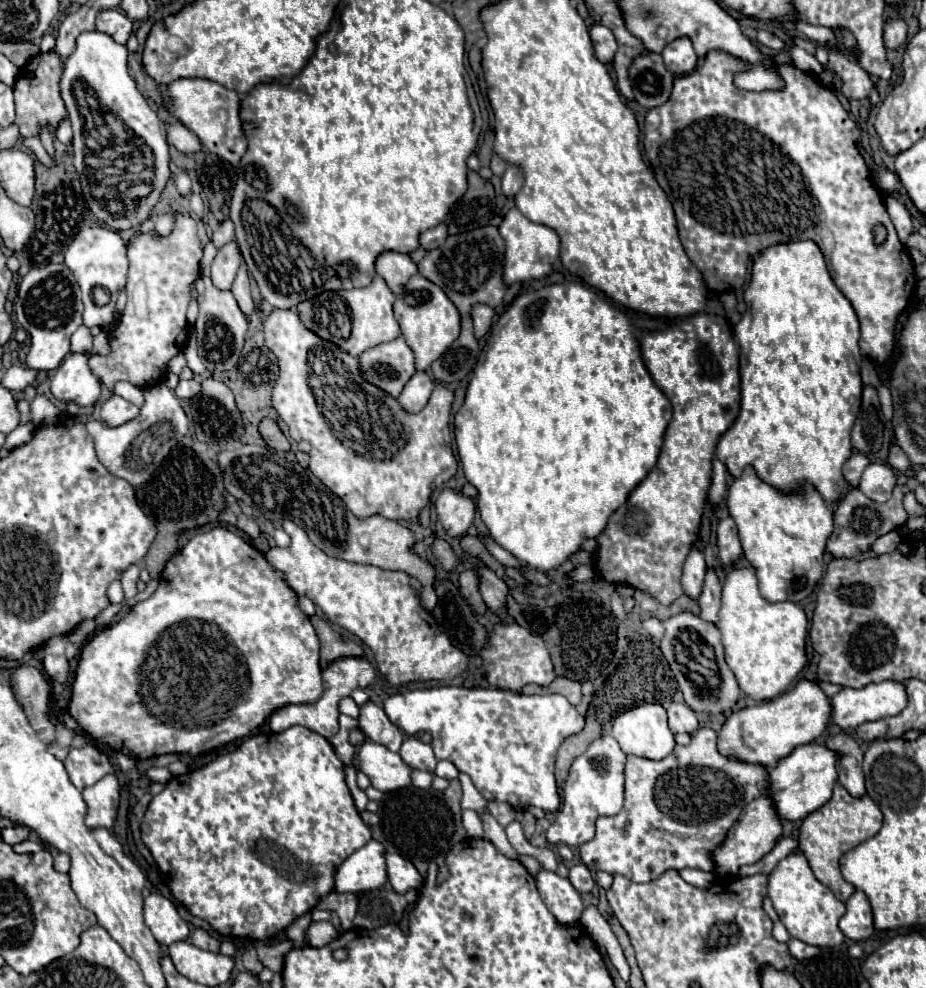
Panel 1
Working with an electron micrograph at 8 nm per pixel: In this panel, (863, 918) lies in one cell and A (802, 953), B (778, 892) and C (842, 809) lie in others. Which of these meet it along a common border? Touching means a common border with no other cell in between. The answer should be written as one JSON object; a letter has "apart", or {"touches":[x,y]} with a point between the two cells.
{"A":"apart","B":{"touches":[838,923]},"C":{"touches":[849,896]}}

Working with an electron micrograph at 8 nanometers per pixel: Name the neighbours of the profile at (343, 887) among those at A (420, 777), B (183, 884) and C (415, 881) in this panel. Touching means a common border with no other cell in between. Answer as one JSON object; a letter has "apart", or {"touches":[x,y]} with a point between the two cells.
{"A":"apart","B":{"touches":[345,859]},"C":{"touches":[385,865]}}

